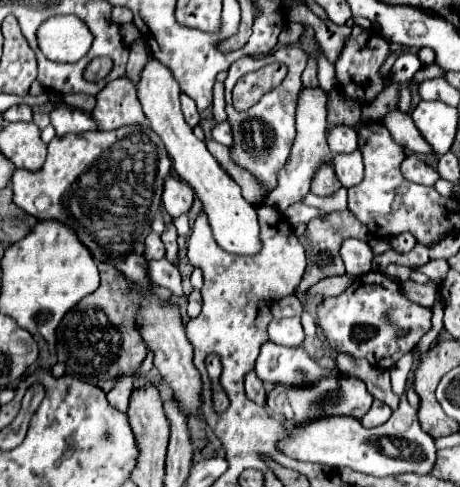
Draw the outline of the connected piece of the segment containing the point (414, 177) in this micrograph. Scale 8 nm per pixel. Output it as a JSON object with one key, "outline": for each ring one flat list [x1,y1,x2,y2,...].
{"outline":[[408,155,404,161,402,161,402,175,408,179,408,181,414,181,414,183,420,183,420,185,434,185,438,181,438,171,430,165,426,165,422,159,418,159,416,155]]}

